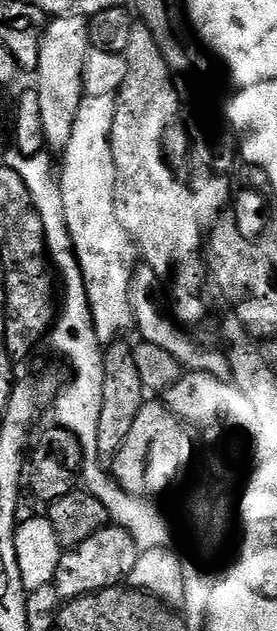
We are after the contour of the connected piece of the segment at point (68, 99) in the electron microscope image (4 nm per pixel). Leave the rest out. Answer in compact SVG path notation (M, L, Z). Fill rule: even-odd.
M53 17L42 46L42 60L34 93L40 97L40 115L44 144L49 151L67 150L75 134L75 124L86 97L86 75L90 70L90 55L94 49L94 34L83 18Z

